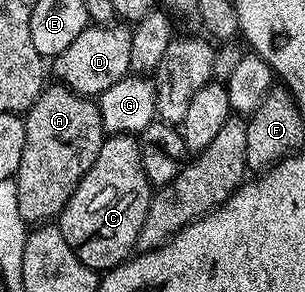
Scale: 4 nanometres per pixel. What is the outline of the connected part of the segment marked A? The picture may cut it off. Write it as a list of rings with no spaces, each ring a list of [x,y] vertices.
[[[53,86],[43,89],[38,100],[24,115],[24,157],[20,157],[16,182],[20,217],[28,225],[42,225],[57,220],[84,173],[92,169],[92,161],[96,161],[96,153],[100,153],[104,138],[102,118],[98,109],[88,105],[88,97],[80,101],[80,95],[72,97],[69,87]]]

